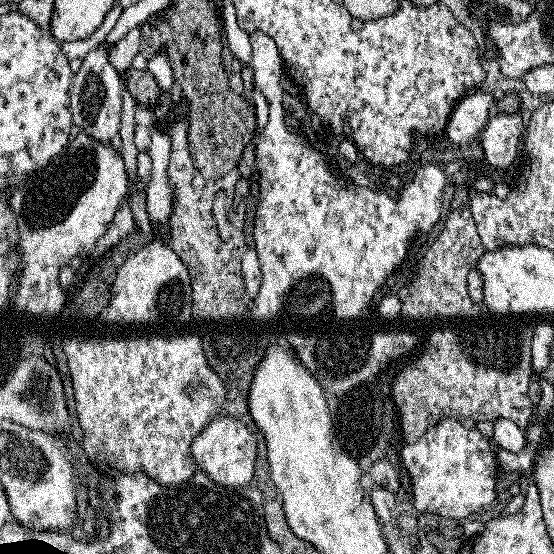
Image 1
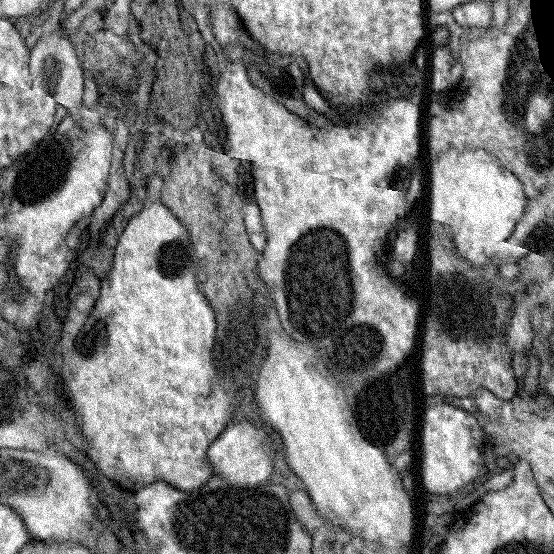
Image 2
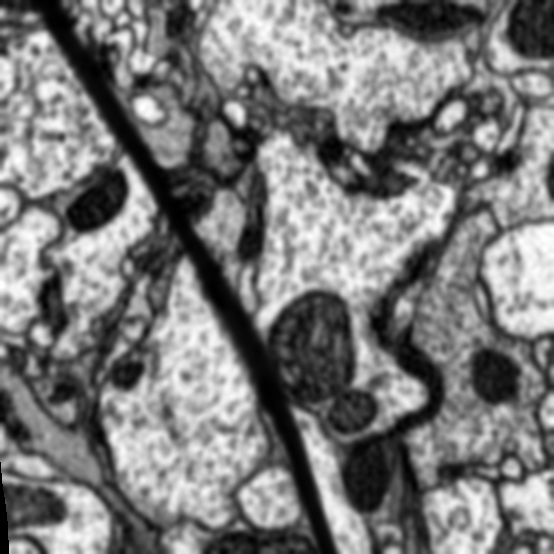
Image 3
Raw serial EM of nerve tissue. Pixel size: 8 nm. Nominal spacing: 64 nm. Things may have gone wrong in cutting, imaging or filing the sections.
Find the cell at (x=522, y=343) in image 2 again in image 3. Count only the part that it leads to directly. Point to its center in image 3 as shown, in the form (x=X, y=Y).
(x=551, y=410)

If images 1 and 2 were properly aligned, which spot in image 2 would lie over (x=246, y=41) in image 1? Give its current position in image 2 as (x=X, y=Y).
(x=203, y=2)

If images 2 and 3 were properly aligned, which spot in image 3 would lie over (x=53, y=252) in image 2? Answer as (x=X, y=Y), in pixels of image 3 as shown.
(x=105, y=281)

